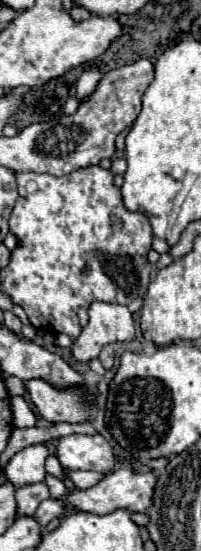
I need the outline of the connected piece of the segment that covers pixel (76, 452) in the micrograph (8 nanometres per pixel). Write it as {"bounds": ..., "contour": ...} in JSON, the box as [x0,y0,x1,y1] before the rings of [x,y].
{"bounds":[56,435,116,473],"contour":[[[66,435],[56,441],[56,457],[66,469],[110,473],[116,463],[112,445],[102,435]]]}

